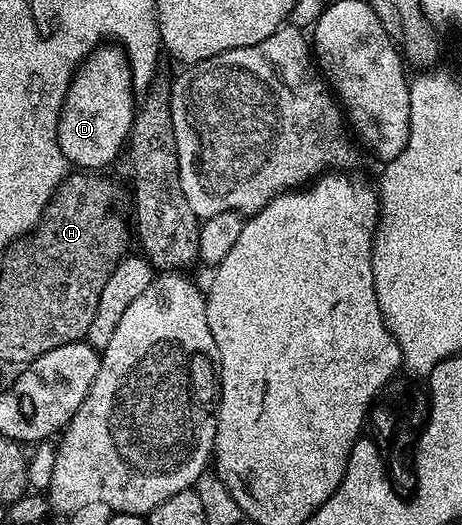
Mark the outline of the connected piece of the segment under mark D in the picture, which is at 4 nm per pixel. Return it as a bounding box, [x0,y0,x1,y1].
[57,42,137,170]

